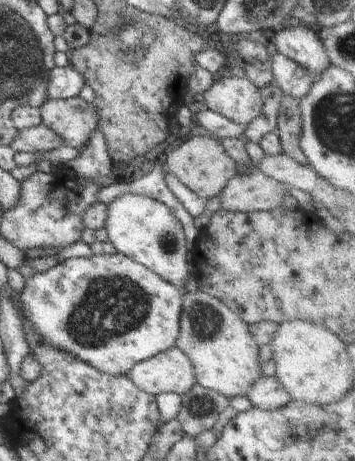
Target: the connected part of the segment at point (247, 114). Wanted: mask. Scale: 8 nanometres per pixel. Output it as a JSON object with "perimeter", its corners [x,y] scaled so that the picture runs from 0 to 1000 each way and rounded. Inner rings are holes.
{"perimeter":[[[634,158],[606,169],[561,223],[656,265],[699,271],[738,245],[744,221],[732,195],[696,167]]]}

